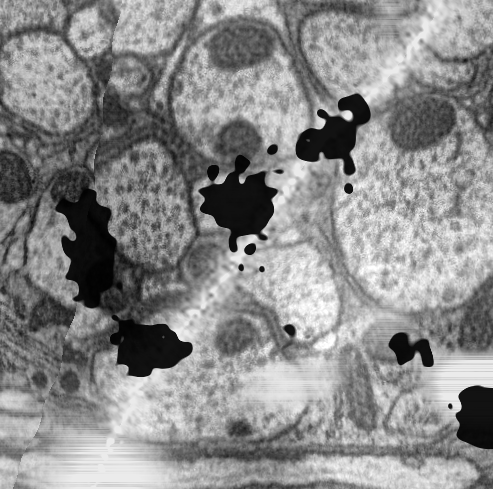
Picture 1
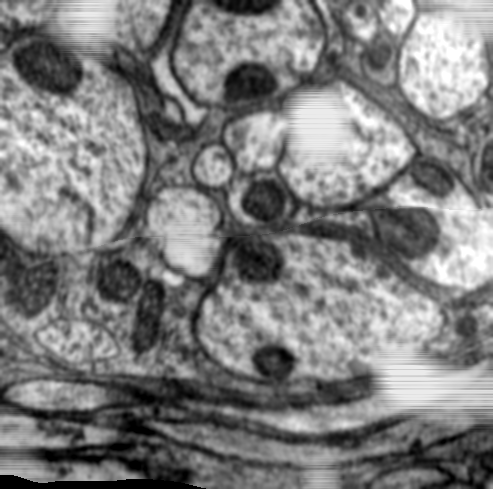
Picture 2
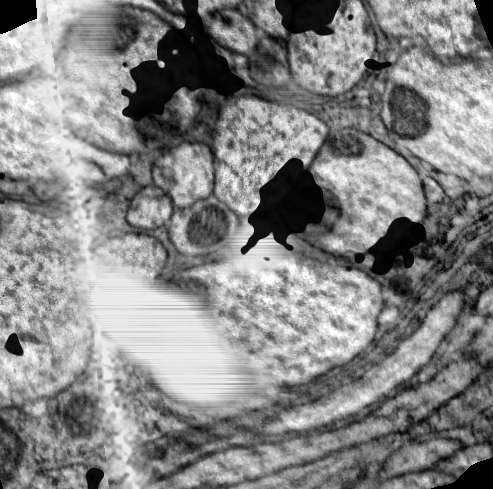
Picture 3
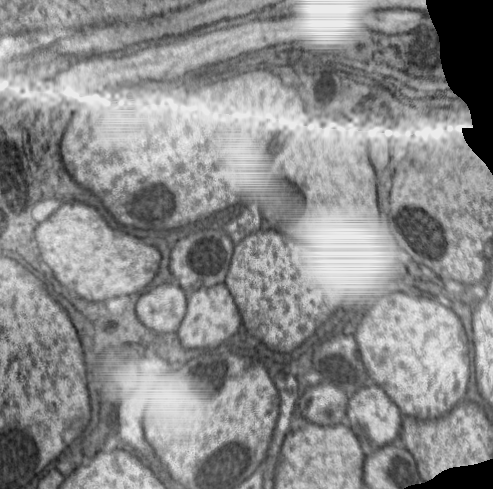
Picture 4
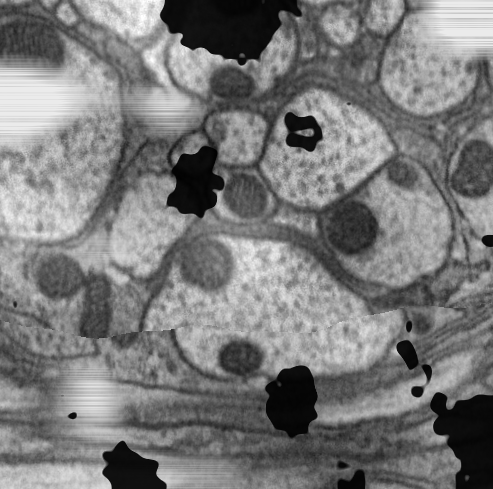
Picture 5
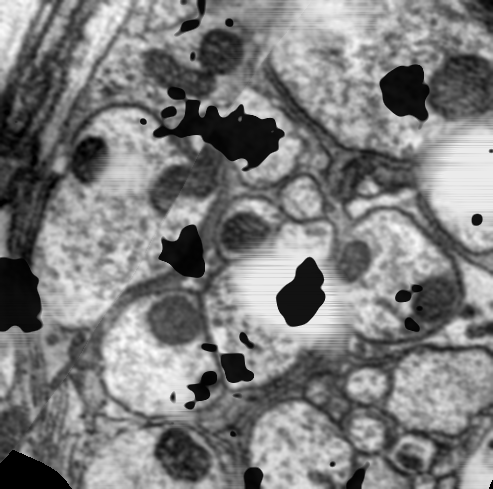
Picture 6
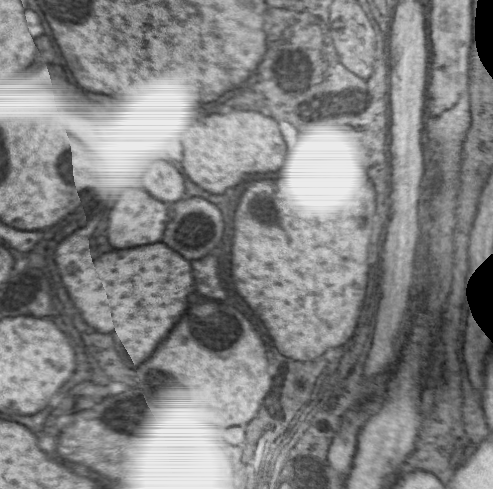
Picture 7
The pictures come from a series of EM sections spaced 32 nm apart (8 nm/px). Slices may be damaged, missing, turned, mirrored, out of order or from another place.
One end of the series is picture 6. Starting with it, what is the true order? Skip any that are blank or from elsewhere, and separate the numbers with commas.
6, 5, 3, 2, 4, 1, 7

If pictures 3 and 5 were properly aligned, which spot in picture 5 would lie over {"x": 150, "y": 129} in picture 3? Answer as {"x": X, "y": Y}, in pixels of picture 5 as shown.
{"x": 221, "y": 85}

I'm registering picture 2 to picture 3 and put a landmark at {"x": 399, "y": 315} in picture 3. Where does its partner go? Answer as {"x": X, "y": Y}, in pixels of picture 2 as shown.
{"x": 451, "y": 350}

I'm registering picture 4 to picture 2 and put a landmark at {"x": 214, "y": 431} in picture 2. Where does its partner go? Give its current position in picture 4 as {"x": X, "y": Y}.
{"x": 89, "y": 48}

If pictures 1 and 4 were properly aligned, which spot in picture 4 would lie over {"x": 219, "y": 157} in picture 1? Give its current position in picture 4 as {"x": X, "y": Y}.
{"x": 221, "y": 359}

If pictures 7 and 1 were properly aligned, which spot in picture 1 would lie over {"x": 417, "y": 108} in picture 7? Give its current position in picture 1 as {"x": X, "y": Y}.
{"x": 356, "y": 481}

